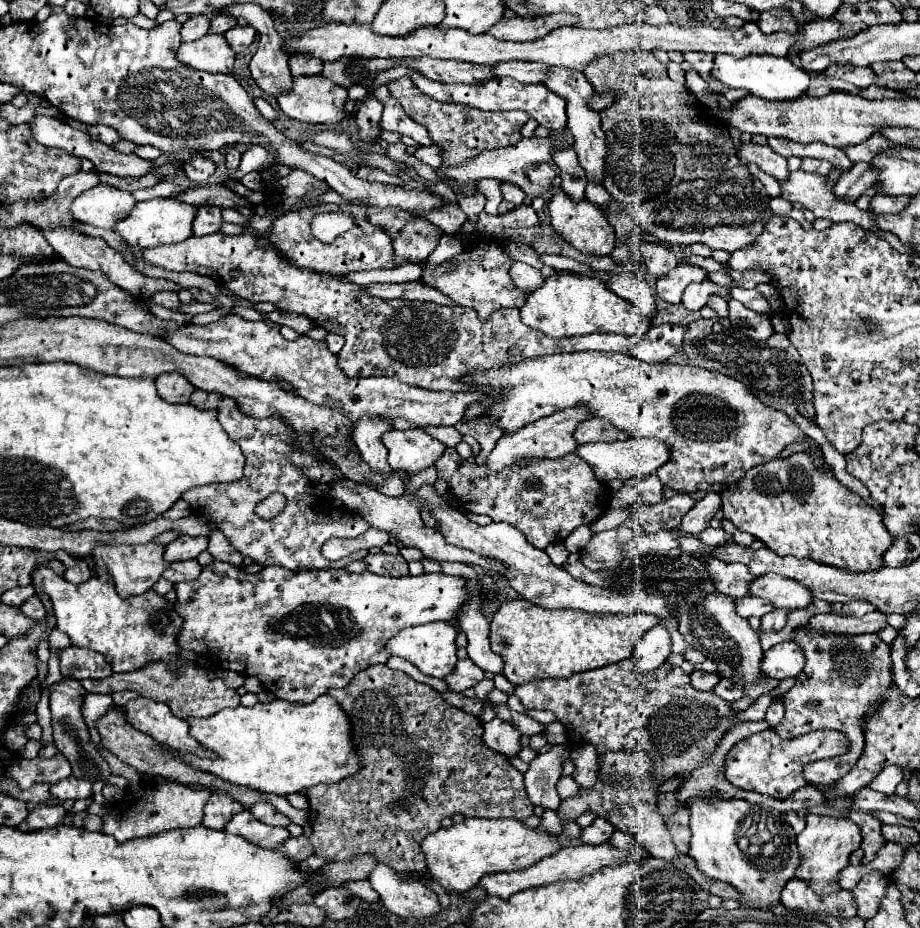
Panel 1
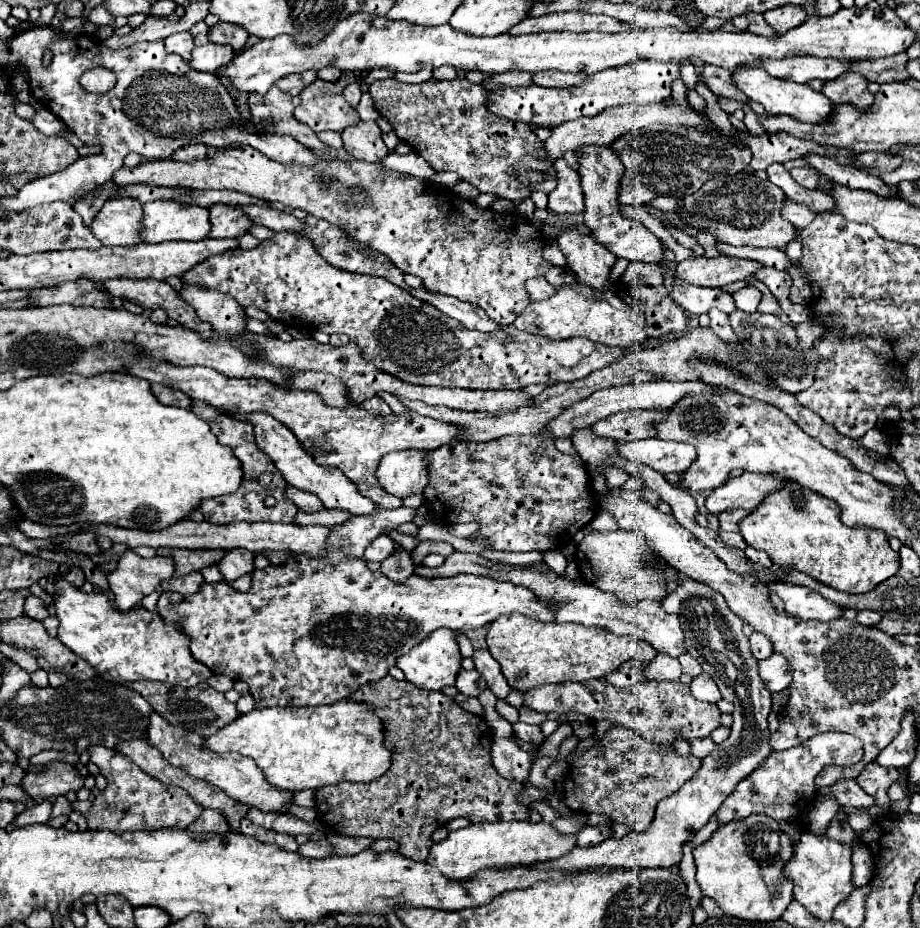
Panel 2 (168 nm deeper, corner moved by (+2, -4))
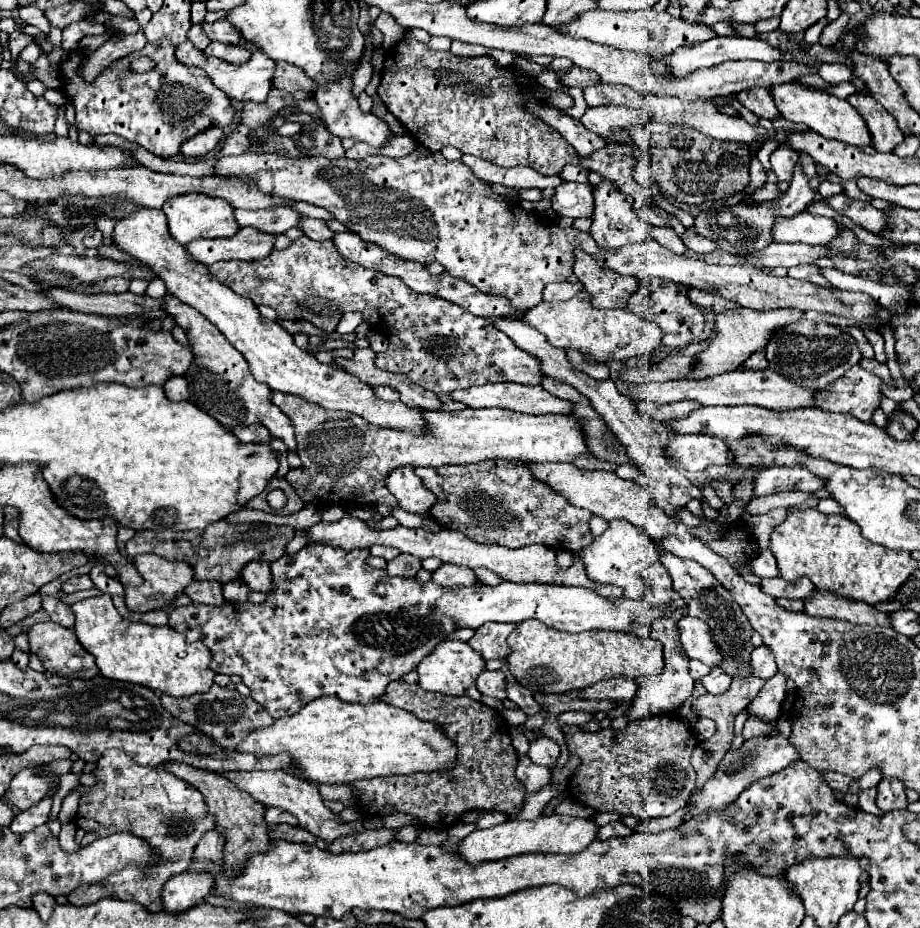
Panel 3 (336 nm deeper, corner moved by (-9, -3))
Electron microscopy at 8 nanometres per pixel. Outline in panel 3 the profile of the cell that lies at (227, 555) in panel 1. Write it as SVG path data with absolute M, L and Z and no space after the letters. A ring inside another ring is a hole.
M256 561L256 563L246 563L244 571L240 573L240 579L252 589L252 591L262 591L268 593L272 587L272 575L270 575L270 563Z

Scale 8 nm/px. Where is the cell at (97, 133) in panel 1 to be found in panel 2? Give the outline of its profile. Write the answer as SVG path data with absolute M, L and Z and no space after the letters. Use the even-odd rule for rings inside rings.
M47 108L37 110L31 122L35 124L35 128L37 128L39 132L43 132L43 134L47 134L47 136L53 136L53 134L57 134L57 132L63 128L63 126L61 126L61 120L59 120L51 110L47 110Z

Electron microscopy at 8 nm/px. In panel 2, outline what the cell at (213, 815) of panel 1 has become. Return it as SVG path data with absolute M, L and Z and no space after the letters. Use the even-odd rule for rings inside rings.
M205 808L201 812L201 816L187 828L189 832L193 834L211 834L211 836L217 836L217 834L227 834L229 832L229 824L227 820L221 816L221 812L217 810L209 810Z

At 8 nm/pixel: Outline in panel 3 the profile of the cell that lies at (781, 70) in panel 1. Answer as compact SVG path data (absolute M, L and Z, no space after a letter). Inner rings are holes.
M782 83L776 87L770 87L770 95L774 97L780 115L790 123L808 125L812 131L818 131L820 135L824 135L828 139L838 139L838 141L844 141L850 145L868 145L870 143L870 133L868 133L868 127L866 127L864 119L860 117L860 113L848 101L834 97L828 91L812 89L812 87L806 87L800 83Z

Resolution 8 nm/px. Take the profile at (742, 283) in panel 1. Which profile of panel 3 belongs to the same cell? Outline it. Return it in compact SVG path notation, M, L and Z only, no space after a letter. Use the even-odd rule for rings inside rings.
M800 265L800 267L792 267L788 269L788 277L796 277L796 279L808 279L812 283L818 285L828 285L828 281L820 275L820 269L816 265Z

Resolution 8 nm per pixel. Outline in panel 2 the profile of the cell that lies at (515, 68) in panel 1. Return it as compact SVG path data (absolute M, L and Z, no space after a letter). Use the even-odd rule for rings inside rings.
M547 70L547 72L539 72L535 74L535 84L537 86L553 86L553 88L571 88L571 86L581 86L589 76L587 74L565 74L559 70Z

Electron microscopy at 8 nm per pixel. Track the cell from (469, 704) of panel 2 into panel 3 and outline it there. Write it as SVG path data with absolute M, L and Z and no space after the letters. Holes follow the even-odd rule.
M446 639L434 647L434 651L424 657L424 661L416 667L418 685L426 691L438 691L444 695L466 695L474 701L482 699L482 693L476 689L476 677L484 671L484 659L464 641Z

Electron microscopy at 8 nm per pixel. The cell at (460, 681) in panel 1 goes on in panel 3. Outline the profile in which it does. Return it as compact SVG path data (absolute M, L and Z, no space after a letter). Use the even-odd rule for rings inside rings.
M482 671L476 679L476 685L482 695L506 699L506 675L502 671Z

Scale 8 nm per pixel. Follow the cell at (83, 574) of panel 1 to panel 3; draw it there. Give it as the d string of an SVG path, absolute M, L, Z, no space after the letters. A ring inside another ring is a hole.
M76 575L76 577L70 577L70 579L66 579L64 585L62 585L62 589L64 589L66 593L80 591L80 589L90 589L90 587L94 587L94 583L92 583L92 579L90 579L88 575Z

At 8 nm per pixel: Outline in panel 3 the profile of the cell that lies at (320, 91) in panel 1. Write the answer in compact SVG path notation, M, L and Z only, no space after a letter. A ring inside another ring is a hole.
M344 75L340 81L332 81L332 83L326 83L326 85L318 85L314 89L314 99L320 107L320 115L322 115L322 121L326 125L326 129L336 135L336 137L352 137L354 141L366 141L374 147L380 147L386 143L388 135L390 135L390 129L388 125L376 117L374 113L364 113L352 93L352 75Z

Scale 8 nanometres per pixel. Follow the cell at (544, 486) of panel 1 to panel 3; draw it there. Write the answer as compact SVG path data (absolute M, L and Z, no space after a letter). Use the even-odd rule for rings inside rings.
M498 459L484 461L480 465L416 467L416 475L438 497L430 509L434 521L438 521L444 529L464 531L464 535L480 543L496 543L510 549L538 543L568 551L580 551L592 543L592 533L588 527L592 513L574 507L560 493L552 491L550 485L536 479L528 463ZM502 463L514 469L512 475L518 477L516 483L502 481Z

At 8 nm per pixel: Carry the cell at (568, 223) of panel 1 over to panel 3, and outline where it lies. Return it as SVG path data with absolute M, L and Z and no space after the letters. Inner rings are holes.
M576 247L574 255L576 255L574 275L592 295L592 307L596 309L626 307L630 295L638 289L638 279L612 273L612 269L602 269L598 261L586 251L580 251L580 247Z

